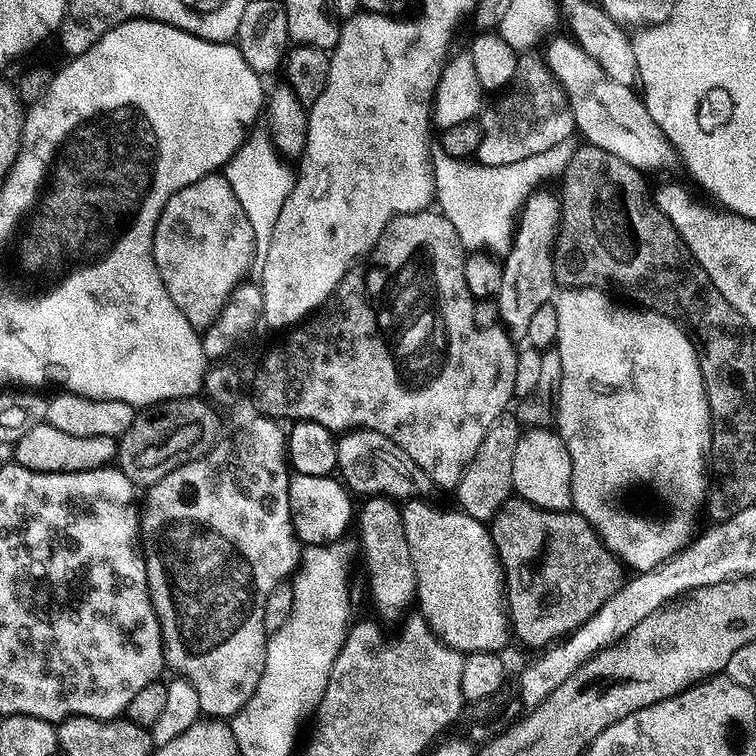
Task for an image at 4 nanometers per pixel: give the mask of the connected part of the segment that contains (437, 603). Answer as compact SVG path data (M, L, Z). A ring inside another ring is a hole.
M408 498L402 504L402 522L406 526L406 542L410 542L410 558L416 575L419 615L430 625L433 634L461 654L500 652L503 644L510 640L510 625L500 559L496 557L489 525L483 520L470 518L462 511L435 508L426 501L424 498Z

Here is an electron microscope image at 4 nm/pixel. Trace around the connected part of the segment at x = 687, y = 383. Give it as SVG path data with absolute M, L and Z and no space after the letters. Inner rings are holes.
M570 288L564 290L555 297L554 303L558 310L558 338L554 348L562 358L562 382L560 383L560 398L556 401L555 423L558 425L560 437L564 439L566 450L570 450L572 508L579 512L582 518L586 518L586 522L590 522L596 527L596 532L603 537L607 547L618 555L633 573L649 572L660 564L665 564L671 556L681 552L690 543L694 536L692 519L696 516L696 507L699 504L701 507L706 500L710 483L708 471L712 446L712 415L708 409L708 399L706 398L704 379L700 369L700 357L695 344L692 343L692 337L676 321L639 306L629 306L627 303L617 302L607 291L599 288ZM631 484L649 484L673 508L672 517L669 520L647 520L644 516L635 516L634 513L627 512L624 509L624 491Z

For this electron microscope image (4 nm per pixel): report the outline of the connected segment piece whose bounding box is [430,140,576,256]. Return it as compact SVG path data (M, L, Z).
M567 140L552 146L540 155L532 155L521 162L505 166L485 166L471 161L455 159L436 152L431 155L433 193L437 209L455 228L460 244L470 252L486 251L500 256L506 254L512 244L514 221L544 178L556 175L567 167L576 146Z

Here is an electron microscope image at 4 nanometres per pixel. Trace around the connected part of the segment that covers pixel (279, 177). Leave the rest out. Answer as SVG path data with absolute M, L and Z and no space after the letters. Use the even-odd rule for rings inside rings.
M252 134L222 169L224 181L230 186L234 198L238 200L238 206L250 222L252 238L257 249L263 250L270 242L274 222L278 222L278 214L282 211L282 202L286 202L292 189L294 172L287 167L291 168L281 160L267 135Z

